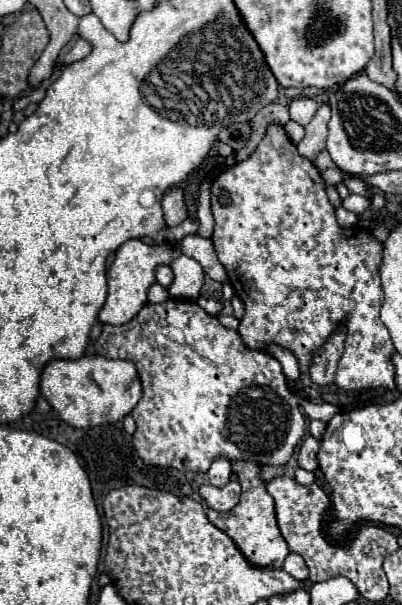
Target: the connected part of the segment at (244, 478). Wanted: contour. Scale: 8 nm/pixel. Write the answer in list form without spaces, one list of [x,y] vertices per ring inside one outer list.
[[[234,460],[232,474],[238,478],[238,482],[242,486],[242,496],[240,496],[238,506],[234,506],[234,510],[230,510],[230,512],[208,510],[208,520],[216,528],[226,532],[252,564],[280,568],[284,558],[290,554],[290,550],[288,550],[286,540],[280,534],[280,528],[278,528],[278,522],[276,522],[274,500],[270,498],[268,490],[266,490],[266,484],[264,484],[264,480],[260,476],[260,466],[256,462]]]

